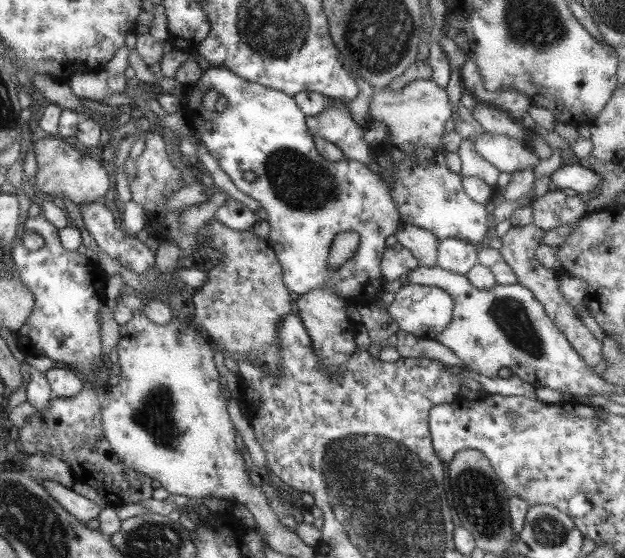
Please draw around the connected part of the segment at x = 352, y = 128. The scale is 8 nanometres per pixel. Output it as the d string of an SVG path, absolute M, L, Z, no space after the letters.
M347 102L335 103L335 105L326 108L323 113L315 117L307 117L308 130L313 137L320 137L336 145L343 152L345 158L368 166L374 162L376 156L373 154L373 148L364 139L366 129L359 127L352 119L350 108L347 106Z

